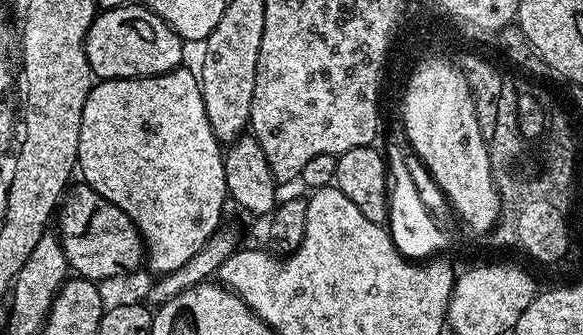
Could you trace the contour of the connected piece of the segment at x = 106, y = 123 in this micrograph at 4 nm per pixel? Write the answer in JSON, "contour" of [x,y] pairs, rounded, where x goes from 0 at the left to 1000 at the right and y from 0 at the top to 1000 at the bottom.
{"contour":[[[309,197],[297,215],[285,215],[274,227],[240,227],[237,239],[180,239],[165,248],[156,266],[156,278],[146,293],[146,316],[139,340],[139,412],[136,415],[136,484],[134,510],[142,513],[141,546],[151,561],[166,567],[173,591],[194,603],[235,675],[235,687],[245,704],[249,731],[249,776],[266,812],[266,818],[285,818],[304,806],[304,794],[317,794],[345,734],[352,734],[364,699],[374,693],[379,678],[376,654],[383,645],[383,606],[391,606],[389,546],[386,543],[386,496],[383,472],[384,445],[379,439],[376,415],[365,400],[365,376],[358,376],[358,352],[352,340],[352,304],[341,266],[341,230],[333,212],[319,215],[319,200]]]}

